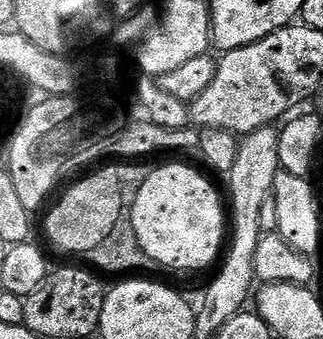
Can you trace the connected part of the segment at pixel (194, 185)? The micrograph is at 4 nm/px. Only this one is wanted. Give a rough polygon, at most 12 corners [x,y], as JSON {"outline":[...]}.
{"outline":[[158,167],[130,221],[160,268],[215,267],[226,206],[206,175]]}

